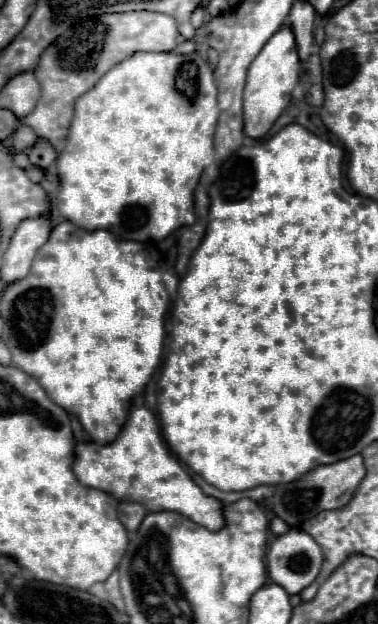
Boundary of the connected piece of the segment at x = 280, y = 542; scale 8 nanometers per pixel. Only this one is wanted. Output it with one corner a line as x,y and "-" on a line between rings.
292,528
286,534
278,536
272,542
268,556
266,556
266,566
268,566
268,574
272,582
280,584
288,594
300,594
306,586
310,586
316,580
322,562
324,562
324,554
320,546
312,540
312,536
308,536
300,528

